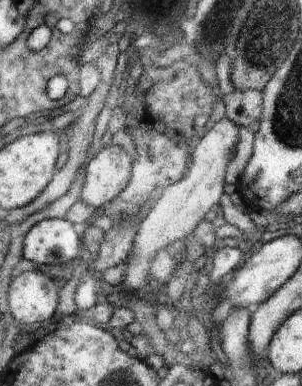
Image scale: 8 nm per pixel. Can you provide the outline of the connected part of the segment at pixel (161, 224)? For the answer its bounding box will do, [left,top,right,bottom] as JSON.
[124,117,239,292]

